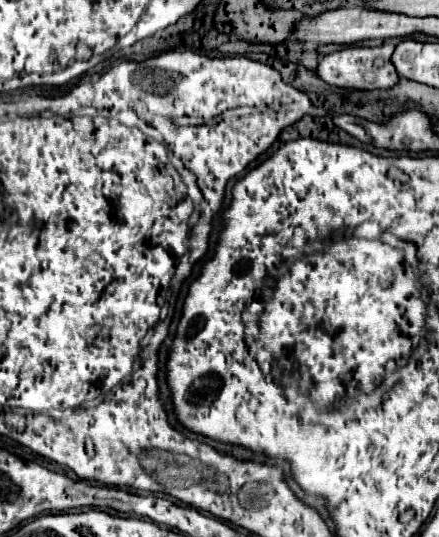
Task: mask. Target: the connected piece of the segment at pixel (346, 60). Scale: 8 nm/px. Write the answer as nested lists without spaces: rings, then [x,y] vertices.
[[[381,44],[375,48],[355,48],[347,46],[343,50],[331,52],[319,60],[317,74],[323,82],[339,88],[359,88],[359,90],[373,90],[373,88],[389,88],[397,84],[399,76],[395,72],[395,66],[391,62],[395,46],[393,44]]]

